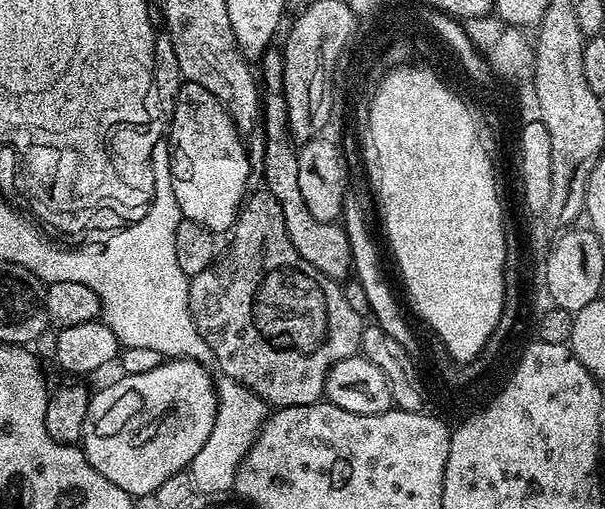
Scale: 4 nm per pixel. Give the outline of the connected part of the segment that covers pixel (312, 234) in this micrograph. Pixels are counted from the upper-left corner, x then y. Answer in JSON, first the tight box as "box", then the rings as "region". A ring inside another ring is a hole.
{"box":[261,49,353,281],"region":[[[268,49],[264,51],[261,56],[262,63],[263,77],[261,75],[261,87],[265,94],[261,99],[261,132],[263,131],[264,137],[267,138],[267,144],[263,147],[263,179],[267,182],[264,183],[265,190],[273,197],[277,197],[277,201],[281,205],[281,214],[285,217],[285,233],[289,233],[289,241],[293,241],[293,249],[297,249],[297,253],[301,253],[301,257],[305,257],[305,261],[309,261],[309,265],[313,265],[313,269],[325,273],[325,277],[336,281],[346,280],[352,274],[353,270],[349,237],[346,235],[345,227],[338,222],[317,221],[317,217],[313,217],[313,213],[309,213],[309,208],[305,206],[305,201],[301,198],[301,189],[297,186],[297,161],[299,160],[299,152],[296,144],[289,138],[287,129],[287,106],[285,105],[285,97],[283,96],[282,50]]]}

